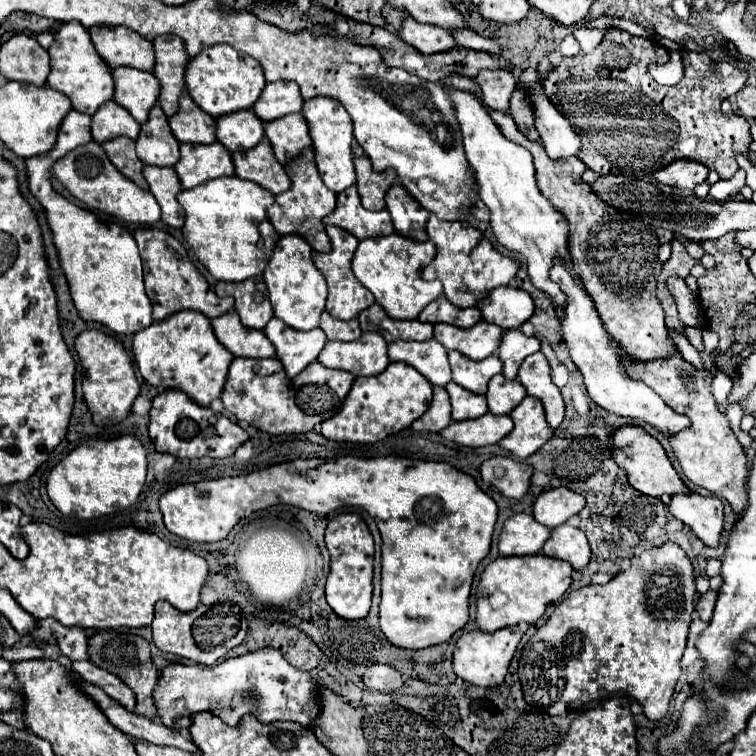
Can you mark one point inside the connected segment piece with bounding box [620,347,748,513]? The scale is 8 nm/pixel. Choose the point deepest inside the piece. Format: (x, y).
(710, 456)

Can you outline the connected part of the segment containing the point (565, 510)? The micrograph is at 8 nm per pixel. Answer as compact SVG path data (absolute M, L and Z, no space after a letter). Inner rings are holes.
M566 487L548 489L548 491L540 493L538 499L534 501L534 519L540 521L542 525L546 525L548 529L554 529L554 527L566 523L568 517L580 513L582 507L584 507L582 495L578 495Z

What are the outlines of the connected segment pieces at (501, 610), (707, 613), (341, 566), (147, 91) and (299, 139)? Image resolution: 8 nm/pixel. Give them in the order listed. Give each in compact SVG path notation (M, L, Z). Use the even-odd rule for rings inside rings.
M512 555L496 557L480 575L478 595L476 595L476 623L482 631L498 631L502 627L518 623L536 623L548 605L558 603L572 583L572 567L562 559L552 559L548 555Z
M708 591L708 593L704 593L704 595L698 599L698 603L696 603L696 611L698 611L698 615L700 615L700 619L702 619L704 623L708 623L708 621L712 619L712 611L714 611L716 597L718 597L716 591Z
M340 513L326 527L326 547L330 551L330 573L326 581L326 601L342 619L362 619L370 611L372 601L372 557L374 541L356 513Z
M118 67L112 75L116 85L114 101L124 105L124 109L128 109L140 125L146 123L146 117L160 95L160 83L154 73L134 67Z
M286 115L266 123L266 137L282 165L300 157L306 147L312 147L308 121L302 115Z

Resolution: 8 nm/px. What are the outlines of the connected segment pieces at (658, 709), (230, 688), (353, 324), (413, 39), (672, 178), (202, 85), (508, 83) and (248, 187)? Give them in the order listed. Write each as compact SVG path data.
M670 541L634 557L630 569L618 573L606 585L586 585L568 593L520 653L518 675L526 703L550 715L562 715L606 695L626 693L642 705L650 721L660 721L668 713L674 685L682 673L680 659L694 613L694 595L694 567L686 553Z
M258 649L240 657L222 661L216 667L170 665L162 671L154 691L158 717L170 729L186 729L194 713L212 711L226 725L238 725L238 719L252 713L262 723L294 721L310 729L322 711L322 685L306 671L288 665L276 649Z
M328 311L322 313L320 329L332 341L356 341L362 335L360 325L358 325L358 319L354 319L354 321L342 321L342 319L332 317Z
M412 17L404 19L404 23L400 27L400 37L406 43L410 43L412 47L416 47L424 55L448 51L448 49L452 49L456 45L454 37L450 33L446 33L444 29L438 29L436 25L418 23Z
M674 161L674 165L666 165L666 169L658 169L654 177L662 185L670 185L678 189L694 189L696 185L706 181L706 167L698 161Z
M216 45L204 49L198 57L190 61L186 73L188 73L186 75L188 93L192 95L194 103L198 103L198 107L212 117L220 117L242 109L252 109L252 105L258 101L266 85L262 65L254 57L238 53L238 49L230 49L228 45Z
M506 69L482 71L478 73L476 83L480 85L480 91L482 91L482 103L486 103L486 107L492 111L500 111L508 115L510 95L516 89L514 75Z
M236 175L218 177L204 181L198 187L184 189L178 195L178 203L184 207L186 215L182 233L214 279L244 281L254 275L262 275L274 253L274 245L280 239L266 213L274 203L274 195L270 191Z

